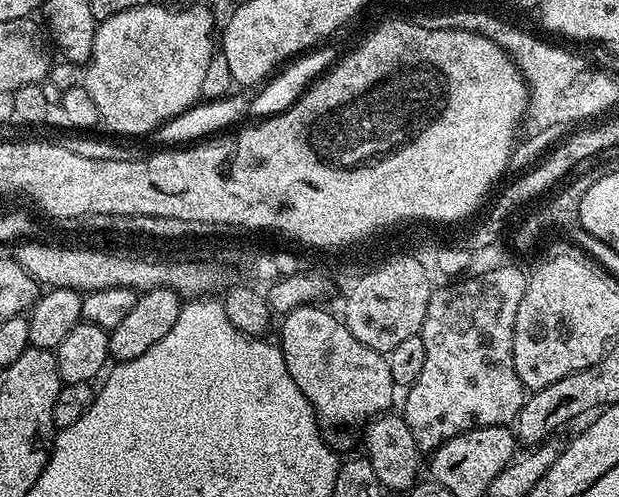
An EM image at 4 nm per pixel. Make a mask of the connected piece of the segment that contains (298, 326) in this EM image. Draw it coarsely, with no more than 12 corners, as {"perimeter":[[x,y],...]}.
{"perimeter":[[306,304],[278,347],[334,450],[398,395],[387,355]]}

